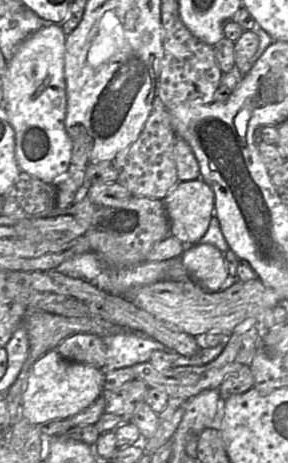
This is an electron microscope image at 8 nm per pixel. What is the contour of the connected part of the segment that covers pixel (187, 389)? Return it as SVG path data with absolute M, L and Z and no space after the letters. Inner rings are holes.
M259 325L251 326L247 331L235 332L229 336L223 352L212 362L200 366L172 367L165 371L157 371L149 362L132 366L135 375L134 380L145 382L149 388L166 393L169 397L181 398L188 401L193 396L208 389L218 389L223 380L231 373L244 365L250 364L262 330Z

